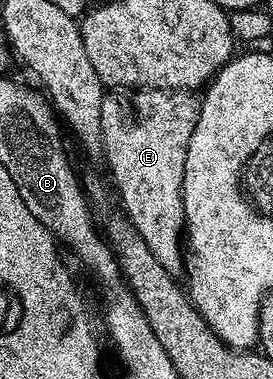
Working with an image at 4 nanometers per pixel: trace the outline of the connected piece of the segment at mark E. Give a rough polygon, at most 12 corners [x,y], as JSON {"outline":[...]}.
{"outline":[[141,89],[106,132],[120,204],[183,269],[185,164],[199,101]]}

